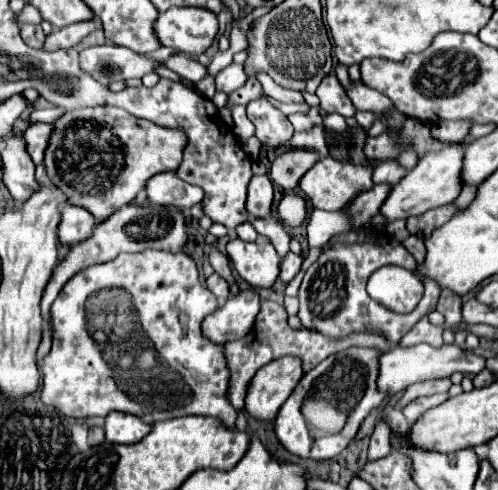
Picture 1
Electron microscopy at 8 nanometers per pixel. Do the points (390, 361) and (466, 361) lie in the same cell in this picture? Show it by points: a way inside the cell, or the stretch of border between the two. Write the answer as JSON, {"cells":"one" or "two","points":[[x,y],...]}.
{"cells":"one","points":[[427,366]]}

